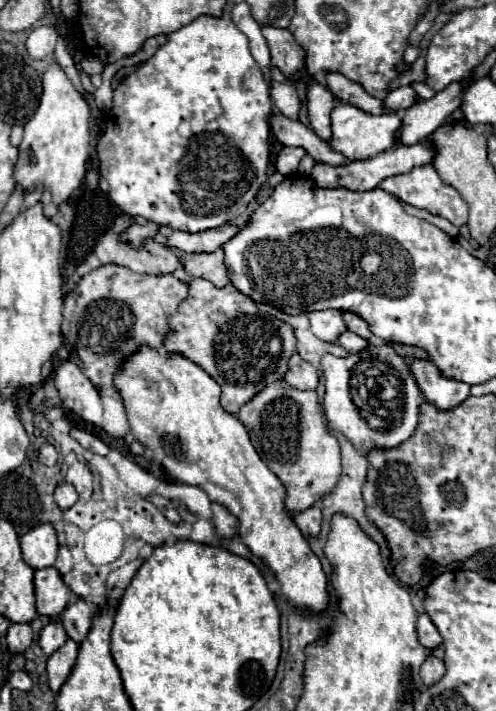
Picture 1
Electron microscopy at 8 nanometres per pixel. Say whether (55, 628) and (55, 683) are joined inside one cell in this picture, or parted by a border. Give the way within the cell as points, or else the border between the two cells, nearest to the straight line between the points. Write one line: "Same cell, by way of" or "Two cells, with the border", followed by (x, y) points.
Two cells, with the border (45, 657), (53, 655), (69, 638)

